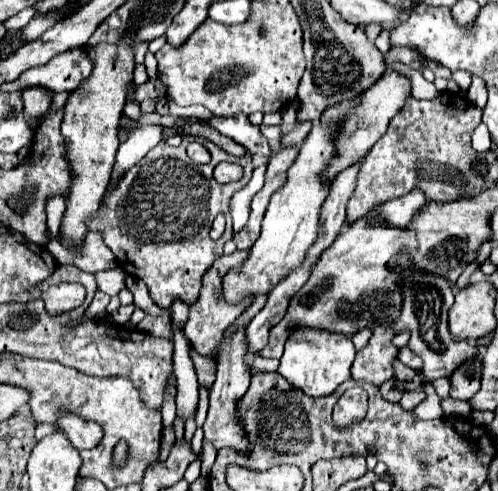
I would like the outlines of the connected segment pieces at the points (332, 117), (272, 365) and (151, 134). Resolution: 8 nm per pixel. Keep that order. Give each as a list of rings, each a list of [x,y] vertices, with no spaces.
[[[356,100],[340,102],[334,108],[328,108],[320,122],[312,126],[308,138],[304,140],[298,158],[286,172],[286,184],[278,188],[268,204],[268,210],[262,220],[262,234],[254,248],[250,250],[248,260],[242,264],[240,270],[232,270],[224,278],[224,298],[230,302],[240,302],[248,294],[264,294],[272,290],[278,282],[282,282],[284,276],[290,274],[290,268],[302,264],[302,256],[306,254],[306,248],[314,242],[314,236],[318,234],[318,216],[322,200],[326,198],[326,184],[318,180],[322,174],[322,168],[326,168],[326,160],[334,156],[334,128],[338,128],[338,120],[346,116],[350,108],[358,104]]]
[[[256,356],[256,358],[252,358],[252,366],[250,366],[256,374],[258,372],[276,372],[276,368],[278,368],[278,360],[268,360],[268,358],[260,358],[260,356]]]
[[[138,126],[134,132],[130,132],[126,142],[122,142],[118,148],[110,184],[116,184],[118,176],[142,160],[158,142],[162,142],[162,126]]]

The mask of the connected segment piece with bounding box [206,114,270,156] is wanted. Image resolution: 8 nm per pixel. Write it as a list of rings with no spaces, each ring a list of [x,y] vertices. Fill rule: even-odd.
[[[236,114],[230,118],[210,118],[206,120],[214,130],[218,130],[222,136],[232,138],[240,146],[244,146],[250,154],[264,154],[270,156],[268,140],[262,136],[260,128],[254,126],[246,114]]]

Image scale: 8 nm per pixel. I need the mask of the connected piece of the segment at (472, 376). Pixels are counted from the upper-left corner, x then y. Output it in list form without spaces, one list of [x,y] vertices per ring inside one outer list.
[[[476,358],[470,364],[462,364],[450,376],[450,398],[454,400],[470,400],[480,390],[480,376],[482,376],[482,362]]]

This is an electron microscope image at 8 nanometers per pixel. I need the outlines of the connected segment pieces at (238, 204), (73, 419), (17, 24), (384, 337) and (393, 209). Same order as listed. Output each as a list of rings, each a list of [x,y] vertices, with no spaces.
[[[266,164],[254,168],[254,176],[250,178],[250,184],[246,184],[242,190],[238,190],[230,200],[230,214],[232,214],[232,220],[234,220],[234,232],[238,232],[248,220],[250,202],[252,202],[254,194],[264,184],[264,170],[266,170]]]
[[[64,412],[58,416],[56,426],[60,426],[64,430],[64,434],[68,436],[68,440],[78,448],[78,450],[88,450],[94,448],[98,444],[98,440],[102,438],[102,428],[96,422],[90,420],[82,420],[80,416],[74,416],[70,412]]]
[[[26,8],[26,10],[22,10],[22,12],[18,12],[16,16],[12,16],[10,20],[6,20],[6,30],[18,30],[18,28],[24,28],[26,24],[28,24],[28,20],[30,18],[34,18],[38,14],[38,10],[36,8]]]
[[[390,326],[374,328],[372,338],[364,350],[356,352],[356,360],[350,372],[355,380],[370,380],[374,386],[382,386],[394,378],[394,360],[398,348],[392,344],[396,332]]]
[[[414,188],[410,194],[380,204],[376,208],[376,214],[390,220],[390,224],[394,226],[406,226],[410,222],[410,216],[414,216],[414,212],[422,208],[422,204],[426,204],[426,196],[420,188]]]

